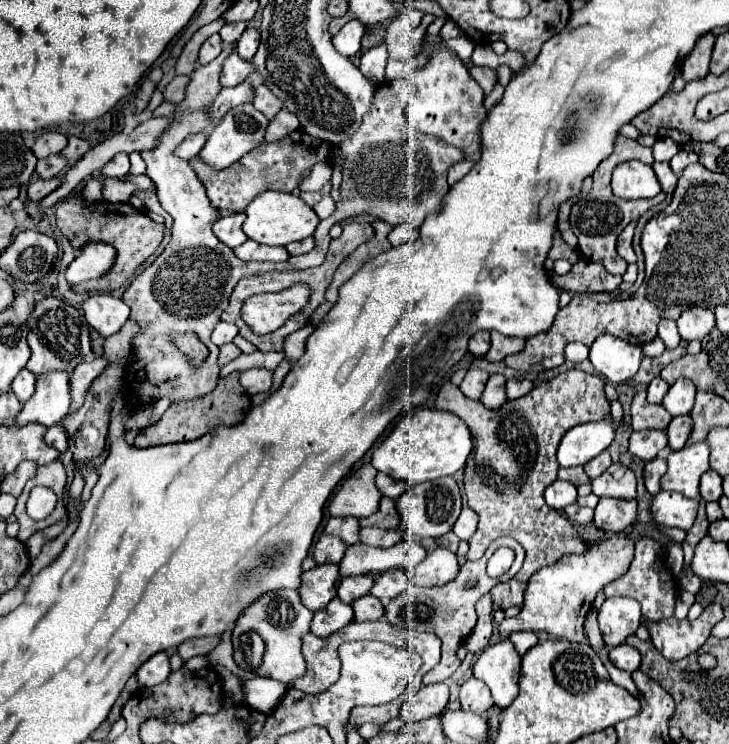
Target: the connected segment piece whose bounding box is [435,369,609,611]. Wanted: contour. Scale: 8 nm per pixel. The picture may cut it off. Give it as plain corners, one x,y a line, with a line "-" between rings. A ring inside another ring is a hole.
569,369
551,381
537,385
525,397
503,403
499,409
487,409
481,401
467,399
451,381
437,393
435,407
459,415
473,437
471,461
467,461
463,469
463,487
469,507
479,513
479,525
469,539
467,558
480,559
490,543
501,535
517,539
527,553
521,571
503,583
501,589
491,589
495,607
503,611
523,605
523,591
533,573
553,565
567,553
583,553
585,549
585,541
579,539
563,513
545,503
543,489
557,479
559,463
555,451
565,431
609,415
609,401
603,393
603,385
605,383
597,375

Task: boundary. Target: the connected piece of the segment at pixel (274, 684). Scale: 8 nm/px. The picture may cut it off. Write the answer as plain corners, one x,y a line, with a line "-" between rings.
257,677
255,681
253,679
247,679
243,683
243,689
245,689
245,699
247,699
247,705
259,713
265,713
265,715
271,715
275,711
275,707
279,705
279,701
283,699
285,691
287,691
287,685
283,685
281,681
271,681
271,679
265,679
265,677

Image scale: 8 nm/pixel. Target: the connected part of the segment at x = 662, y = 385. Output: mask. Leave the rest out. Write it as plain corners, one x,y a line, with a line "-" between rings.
655,377
649,383
649,387
647,387
647,401
649,403
661,403
663,397
665,397
665,393
667,393
667,389
669,389
669,385
661,377

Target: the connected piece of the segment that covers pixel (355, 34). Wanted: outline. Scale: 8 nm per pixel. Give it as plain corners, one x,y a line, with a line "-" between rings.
351,19
335,37
333,37
333,47
345,55
345,57
353,57
359,51
359,43
361,37
365,33
365,25
359,23
357,19

